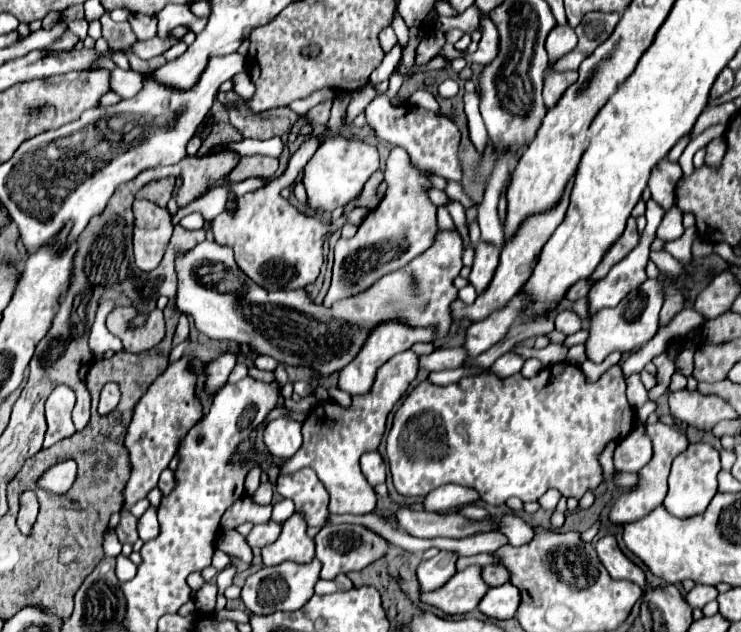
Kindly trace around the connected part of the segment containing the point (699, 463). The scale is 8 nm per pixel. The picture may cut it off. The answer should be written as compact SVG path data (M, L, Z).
M694 443L686 451L682 451L674 463L668 477L668 493L664 499L664 509L676 517L688 517L704 511L710 499L716 495L716 475L720 471L720 453L708 443Z

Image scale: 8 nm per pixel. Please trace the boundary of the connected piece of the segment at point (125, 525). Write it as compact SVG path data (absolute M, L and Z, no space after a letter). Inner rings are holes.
M128 511L120 513L120 525L116 529L120 543L136 543L138 541L136 525L138 525L138 519L132 513L128 513Z

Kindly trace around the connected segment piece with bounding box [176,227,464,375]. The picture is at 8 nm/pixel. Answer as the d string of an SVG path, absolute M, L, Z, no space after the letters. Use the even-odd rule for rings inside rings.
M456 227L440 229L428 251L412 259L404 269L384 275L364 295L326 309L324 305L314 305L304 289L280 289L274 293L262 289L240 271L232 247L208 239L190 251L176 253L176 307L180 313L190 315L196 329L210 339L248 343L256 353L270 355L284 365L312 365L320 375L330 375L356 357L376 323L392 319L396 313L414 327L436 325L438 331L432 341L440 343L452 323L450 303L458 295L452 281L462 269L462 251L464 243Z

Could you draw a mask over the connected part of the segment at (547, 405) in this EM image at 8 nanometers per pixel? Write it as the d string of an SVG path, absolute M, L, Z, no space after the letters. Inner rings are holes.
M552 363L548 367L544 367L536 377L524 377L522 373L516 373L516 375L510 375L510 377L498 377L494 373L478 373L478 375L468 375L468 377L462 377L458 383L452 383L452 385L446 385L446 387L440 387L440 385L432 385L430 381L422 381L420 385L416 385L404 399L404 403L400 405L400 409L394 413L394 419L392 419L392 429L388 433L388 439L386 439L386 453L388 453L388 461L390 461L390 473L392 473L392 479L394 479L394 487L398 489L398 493L402 495L428 495L430 491L438 489L440 485L446 485L446 483L458 483L458 485L466 485L466 487L474 487L482 501L488 503L488 505L502 505L506 503L510 497L520 497L524 503L528 501L538 501L546 489L550 487L556 487L558 491L564 493L564 497L576 497L576 499L582 499L586 491L594 491L604 475L602 475L602 467L600 467L600 453L604 451L604 447L608 443L618 443L622 441L632 429L634 429L634 423L636 423L636 409L628 403L626 399L626 377L622 373L622 367L620 363L612 365L606 373L600 375L598 381L588 381L584 371L578 367L578 365L572 365L572 363ZM462 425L466 427L466 435L460 435L456 433L456 427Z

